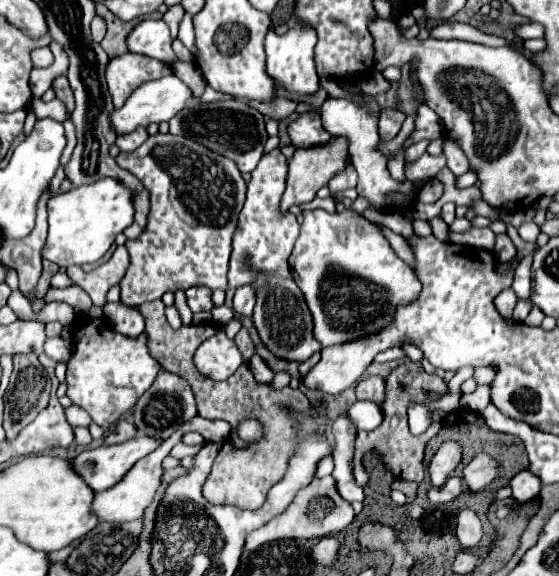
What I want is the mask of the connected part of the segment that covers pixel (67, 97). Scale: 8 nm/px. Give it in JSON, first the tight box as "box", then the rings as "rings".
{"box":[52,77,74,113],"rings":[[[56,77],[52,81],[52,89],[56,93],[56,99],[60,99],[68,107],[68,111],[72,113],[74,111],[74,95],[72,95],[72,89],[68,85],[68,79],[66,77]]]}

